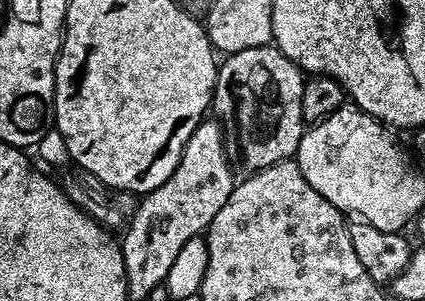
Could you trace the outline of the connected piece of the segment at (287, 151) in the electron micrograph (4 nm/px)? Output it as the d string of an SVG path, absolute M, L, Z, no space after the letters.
M273 44L248 47L248 51L231 53L219 64L212 113L228 134L233 148L234 145L238 148L243 163L248 167L247 170L257 171L264 167L272 167L276 163L291 160L295 156L304 130L300 107L303 84L302 70Z

